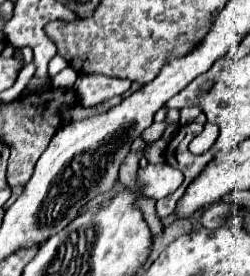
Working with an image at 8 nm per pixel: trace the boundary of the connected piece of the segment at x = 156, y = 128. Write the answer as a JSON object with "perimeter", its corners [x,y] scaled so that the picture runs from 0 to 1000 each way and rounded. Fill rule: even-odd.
{"perimeter":[[[644,438],[644,446],[612,446],[596,467],[580,467],[572,475],[572,504],[580,511],[628,511],[628,504],[644,504],[644,489],[652,489],[652,475],[676,460],[676,446],[668,438]]]}

